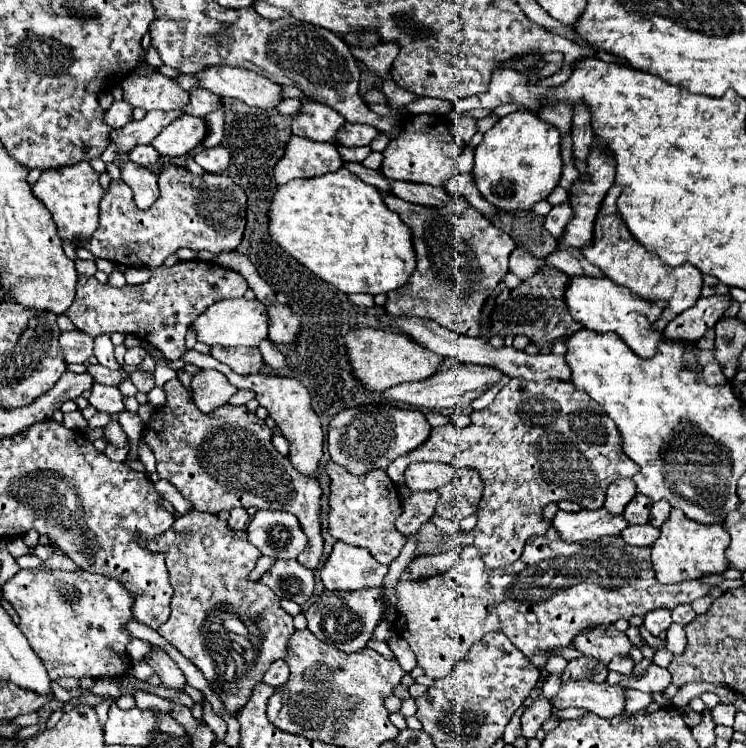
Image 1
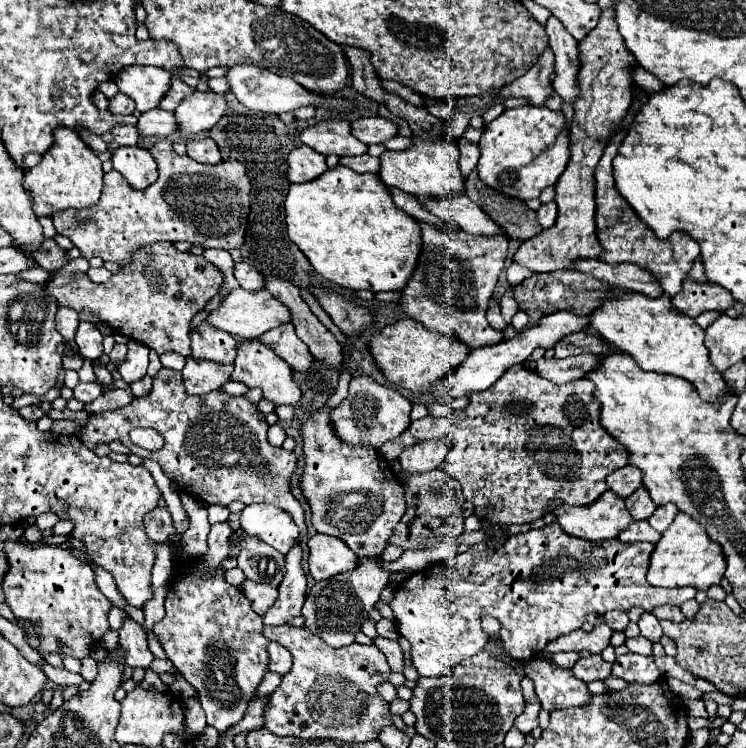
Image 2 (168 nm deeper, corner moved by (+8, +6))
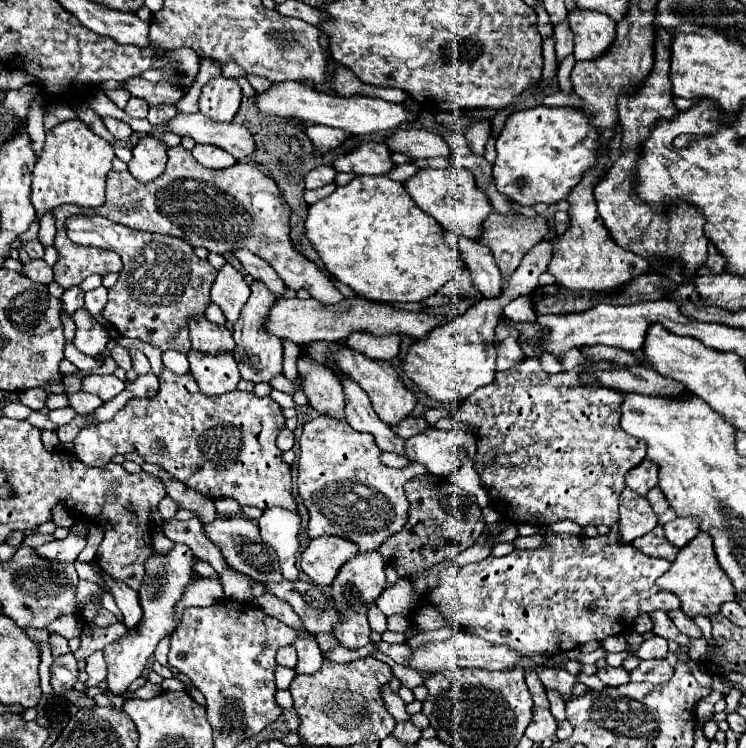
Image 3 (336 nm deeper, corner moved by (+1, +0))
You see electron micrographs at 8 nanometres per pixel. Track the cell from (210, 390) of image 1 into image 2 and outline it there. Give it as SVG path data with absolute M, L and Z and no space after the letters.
M186 357L186 365L182 369L186 393L206 395L210 391L218 391L224 383L230 381L230 373L232 365L218 365L214 361Z

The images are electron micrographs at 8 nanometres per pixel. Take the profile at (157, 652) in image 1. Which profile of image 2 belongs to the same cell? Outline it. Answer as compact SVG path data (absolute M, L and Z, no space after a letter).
M126 619L126 623L120 629L120 647L124 651L124 657L122 657L124 667L148 669L150 663L154 661L154 655L146 643L144 629L132 619Z

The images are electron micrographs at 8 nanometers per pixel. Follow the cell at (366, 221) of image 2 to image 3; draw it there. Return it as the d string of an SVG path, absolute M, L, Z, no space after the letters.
M355 177L345 187L335 189L329 197L311 205L305 227L307 237L319 253L325 269L341 283L349 285L359 297L371 301L423 301L435 295L435 291L439 291L447 281L455 279L465 269L459 247L447 243L443 227L415 205L403 183L391 181L389 177Z

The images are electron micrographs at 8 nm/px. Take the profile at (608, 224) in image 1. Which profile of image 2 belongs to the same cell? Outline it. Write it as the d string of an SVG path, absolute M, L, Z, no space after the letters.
M624 129L616 135L616 141L612 141L608 149L604 149L604 155L596 165L596 235L602 245L602 253L598 259L610 265L620 265L620 263L638 265L660 283L664 293L674 297L676 293L680 293L692 263L700 255L700 247L696 245L696 241L684 237L682 233L674 233L668 241L656 239L654 233L636 217L636 213L632 213L632 207L620 197L620 193L616 193L612 179L612 159L616 155L622 137L624 137Z

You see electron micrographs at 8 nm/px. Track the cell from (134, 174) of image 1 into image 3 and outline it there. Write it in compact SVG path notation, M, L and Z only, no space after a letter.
M147 135L133 147L129 171L135 175L135 179L147 183L151 179L157 179L165 171L165 163L167 163L167 145L161 139Z

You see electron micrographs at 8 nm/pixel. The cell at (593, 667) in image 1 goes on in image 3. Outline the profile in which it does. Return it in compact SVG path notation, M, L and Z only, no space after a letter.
M605 667L605 669L599 669L597 671L597 677L605 683L605 685L609 685L609 687L619 687L619 685L623 685L623 683L629 683L631 679L629 679L629 671L625 671L623 667Z

